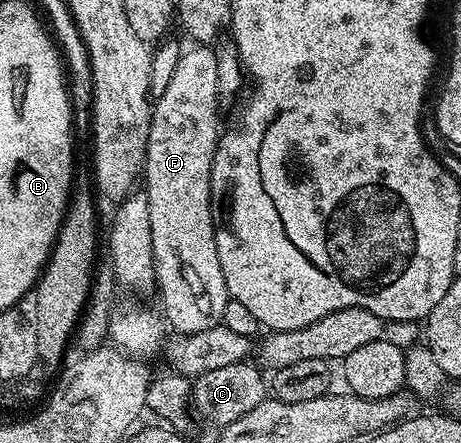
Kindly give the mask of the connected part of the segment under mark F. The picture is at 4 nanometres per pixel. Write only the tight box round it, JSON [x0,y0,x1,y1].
[143,44,231,335]

